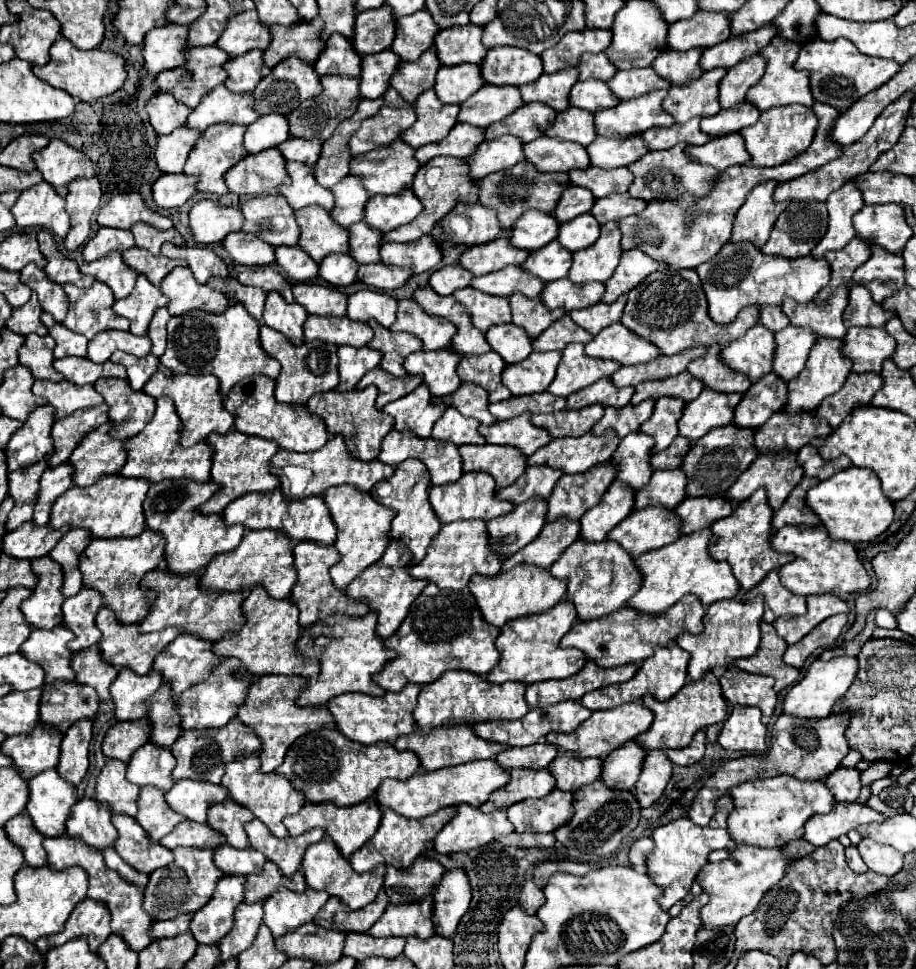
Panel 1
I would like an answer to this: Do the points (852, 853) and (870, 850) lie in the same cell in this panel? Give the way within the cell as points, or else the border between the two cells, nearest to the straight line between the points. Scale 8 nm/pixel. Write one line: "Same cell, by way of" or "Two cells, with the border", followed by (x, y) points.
Two cells, with the border (857, 846), (857, 849), (859, 850), (859, 853), (861, 854), (863, 861), (865, 861), (865, 863), (867, 864), (868, 870)

